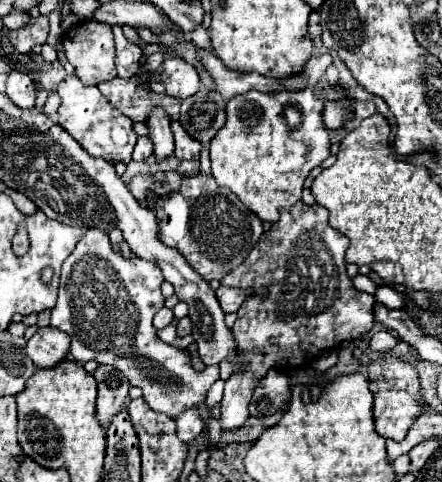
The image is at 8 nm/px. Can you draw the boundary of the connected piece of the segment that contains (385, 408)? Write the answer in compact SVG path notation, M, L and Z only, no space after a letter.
M383 355L381 359L375 359L367 365L369 371L369 389L373 393L373 421L375 421L375 431L393 441L403 441L411 425L417 421L417 417L423 411L423 395L421 395L421 381L413 365L403 361L401 357L395 355Z

